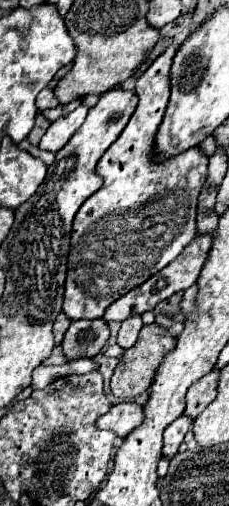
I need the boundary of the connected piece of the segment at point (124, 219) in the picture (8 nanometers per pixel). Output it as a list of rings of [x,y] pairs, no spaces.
[[[171,44],[137,80],[135,86],[135,94],[139,98],[137,110],[133,112],[127,128],[117,138],[117,142],[101,156],[95,170],[103,178],[103,186],[91,198],[85,200],[85,204],[79,208],[73,220],[69,270],[65,284],[65,302],[63,302],[63,312],[69,320],[103,318],[105,310],[117,298],[141,286],[153,274],[163,270],[197,236],[195,214],[197,214],[197,198],[207,178],[207,156],[199,148],[191,148],[175,158],[165,160],[163,164],[155,164],[151,156],[155,134],[169,102],[169,88],[171,88],[169,72],[177,48],[179,44]]]

